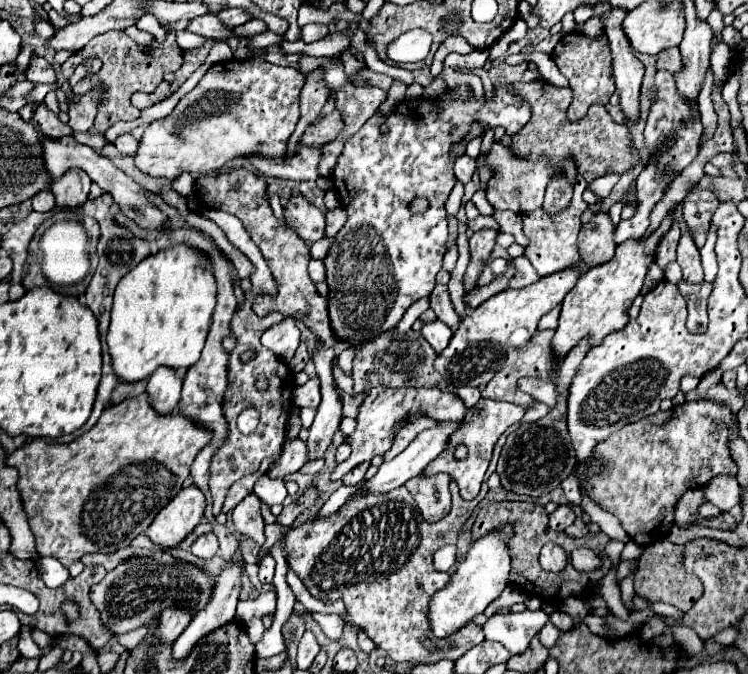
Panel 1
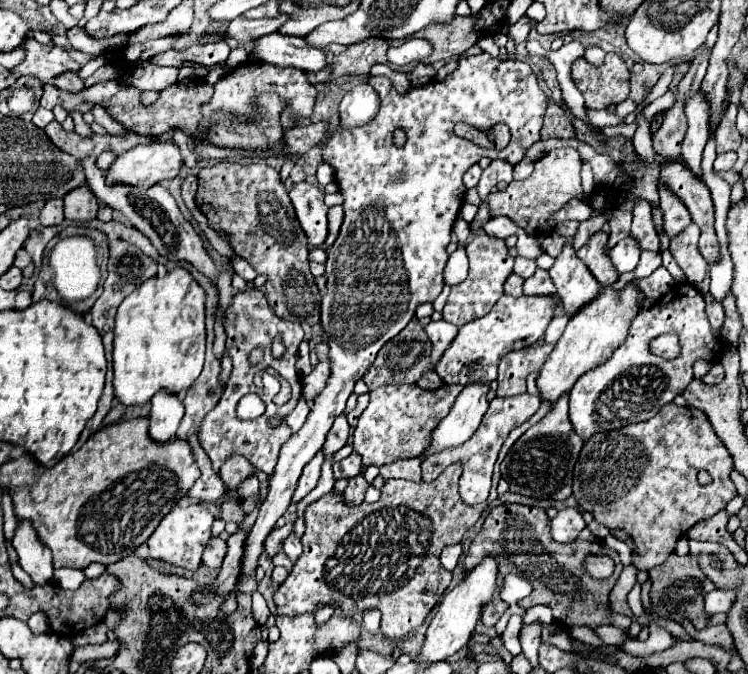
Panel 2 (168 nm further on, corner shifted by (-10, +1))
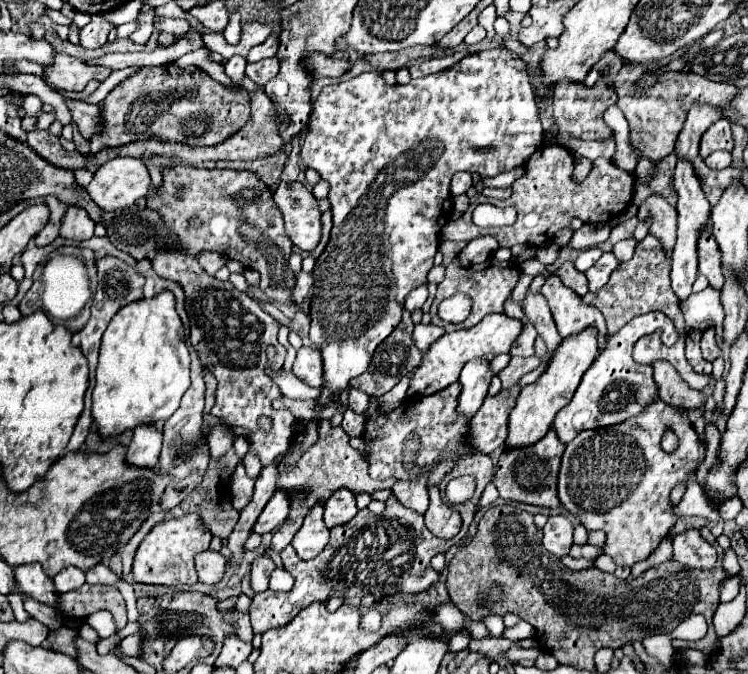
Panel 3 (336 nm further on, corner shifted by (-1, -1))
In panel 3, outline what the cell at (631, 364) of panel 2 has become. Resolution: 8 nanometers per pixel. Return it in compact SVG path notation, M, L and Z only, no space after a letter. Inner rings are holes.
M647 312L641 316L635 316L631 322L627 322L617 334L609 338L609 344L591 368L583 374L583 380L571 398L571 402L559 410L559 414L553 420L553 430L559 436L561 442L571 442L581 430L593 430L593 428L605 428L613 426L617 422L623 422L631 416L637 416L643 412L647 404L651 404L657 398L657 386L653 380L653 368L635 368L635 360L631 358L633 344L653 334L655 330L661 330L661 342L671 346L677 342L677 330L673 322L661 314L661 312Z

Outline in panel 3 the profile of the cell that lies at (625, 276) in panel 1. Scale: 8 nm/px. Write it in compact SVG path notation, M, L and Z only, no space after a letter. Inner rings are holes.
M587 328L585 332L571 336L561 342L561 346L555 350L553 360L549 362L547 370L541 374L541 378L521 390L517 396L517 404L509 416L509 436L505 440L505 450L515 450L515 448L525 448L535 442L539 442L551 428L553 418L557 412L569 404L573 398L573 392L577 390L581 376L587 372L587 368L593 364L597 358L597 332L593 328Z

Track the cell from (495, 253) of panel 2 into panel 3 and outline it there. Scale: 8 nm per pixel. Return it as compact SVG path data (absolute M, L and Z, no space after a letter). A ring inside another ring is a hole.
M491 258L491 260L483 262L483 264L469 266L469 268L461 268L457 262L451 262L451 264L447 266L447 270L445 270L443 282L437 286L437 294L435 294L435 300L433 300L431 310L429 310L429 314L431 314L431 324L445 328L445 332L455 332L455 330L463 330L463 328L471 328L471 326L479 324L487 314L497 314L497 312L501 314L501 312L505 312L505 310L503 310L503 304L505 304L507 298L511 298L511 290L515 288L517 280L519 280L519 270L513 268L511 264L499 266L499 262L497 262L495 258ZM455 292L465 292L465 294L469 294L469 296L473 298L473 310L471 310L469 318L467 318L465 322L461 322L461 324L443 322L443 320L437 316L437 306L439 306L439 302L445 300L445 298L449 298L449 296L453 296Z

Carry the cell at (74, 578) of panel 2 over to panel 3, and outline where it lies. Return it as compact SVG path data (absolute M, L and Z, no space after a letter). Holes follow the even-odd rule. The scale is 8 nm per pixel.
M65 568L65 570L61 570L53 580L55 580L57 592L63 594L63 592L75 590L75 588L79 588L81 584L85 584L85 574L83 574L79 568Z

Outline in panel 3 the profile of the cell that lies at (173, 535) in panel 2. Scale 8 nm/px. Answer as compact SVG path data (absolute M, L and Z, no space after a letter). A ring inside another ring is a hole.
M187 514L183 518L163 520L155 524L137 548L133 560L133 580L141 584L159 584L159 586L195 584L197 572L195 572L193 558L209 548L211 538L213 534L197 514Z

